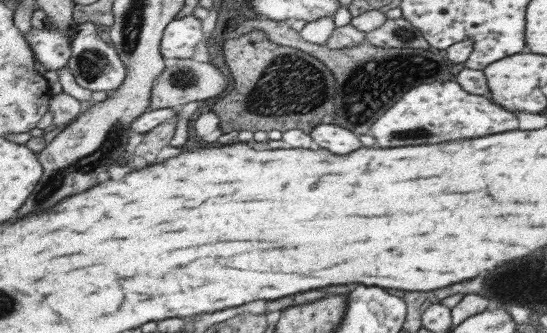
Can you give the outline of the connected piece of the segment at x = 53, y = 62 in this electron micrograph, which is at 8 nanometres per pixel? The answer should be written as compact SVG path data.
M46 25L41 30L32 27L24 38L34 59L46 70L56 70L67 65L71 53L69 34L64 35Z

